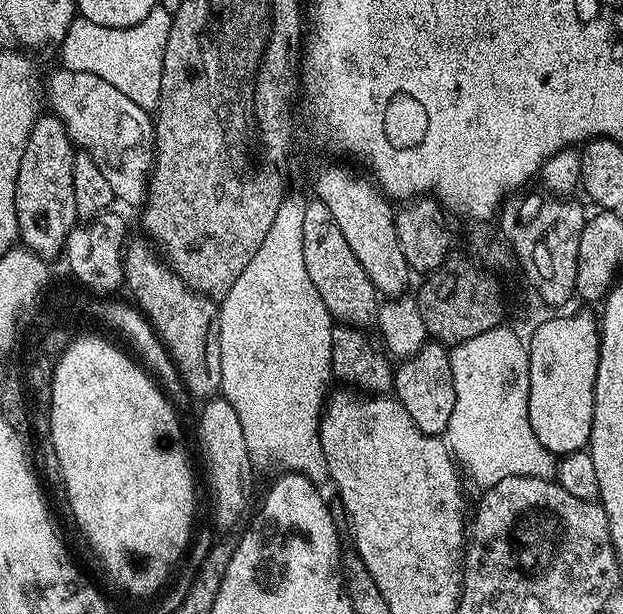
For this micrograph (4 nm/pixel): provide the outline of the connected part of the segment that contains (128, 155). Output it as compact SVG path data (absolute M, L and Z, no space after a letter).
M59 66L45 80L45 104L65 126L72 145L87 152L101 166L101 174L113 186L116 201L123 204L144 203L147 182L155 167L155 122L148 109L137 106L133 98L121 94L95 74Z

